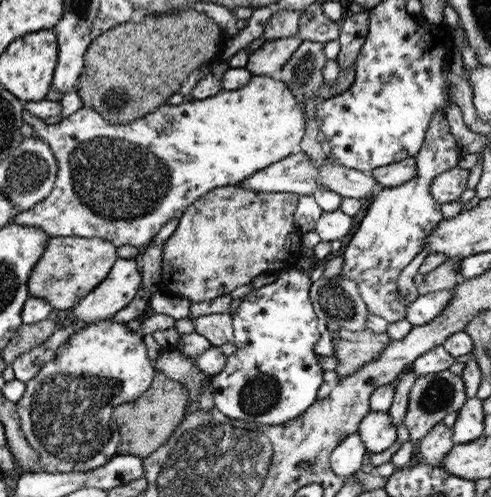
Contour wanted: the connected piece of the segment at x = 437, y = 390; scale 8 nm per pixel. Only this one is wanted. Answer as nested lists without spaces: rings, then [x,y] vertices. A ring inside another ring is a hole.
[[[443,370],[418,376],[410,389],[406,417],[403,421],[408,432],[410,432],[409,440],[416,442],[422,440],[435,424],[444,420],[448,414],[458,412],[467,399],[461,375],[456,375],[449,370]]]

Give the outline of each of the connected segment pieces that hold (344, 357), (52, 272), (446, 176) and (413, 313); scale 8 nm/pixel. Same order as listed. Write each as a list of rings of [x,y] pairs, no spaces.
[[[342,327],[336,329],[331,355],[338,359],[335,371],[341,379],[378,358],[392,341],[388,333],[376,333],[368,328],[359,331],[349,331]]]
[[[50,237],[40,260],[30,272],[28,292],[34,298],[43,298],[56,310],[68,310],[98,286],[118,260],[116,247],[103,238]]]
[[[456,167],[442,172],[430,184],[430,194],[440,205],[456,202],[467,191],[467,182],[471,170]]]
[[[442,290],[419,297],[406,309],[405,318],[412,326],[420,326],[433,321],[448,305],[453,297],[453,290]]]

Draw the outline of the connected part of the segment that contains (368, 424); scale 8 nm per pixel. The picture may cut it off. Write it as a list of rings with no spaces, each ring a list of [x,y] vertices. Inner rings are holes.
[[[370,412],[362,418],[357,433],[367,450],[374,454],[384,452],[396,442],[396,426],[386,412]]]

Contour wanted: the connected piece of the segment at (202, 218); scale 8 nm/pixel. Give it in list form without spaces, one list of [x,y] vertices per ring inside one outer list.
[[[240,185],[219,187],[210,191],[210,193],[203,195],[201,198],[198,198],[198,201],[195,201],[182,214],[176,230],[174,230],[173,234],[163,244],[163,249],[161,250],[163,276],[161,289],[170,294],[187,298],[188,300],[191,300],[192,303],[201,303],[224,295],[230,295],[235,288],[252,283],[252,280],[261,274],[270,274],[272,272],[280,272],[282,270],[288,270],[288,268],[294,268],[301,259],[301,250],[303,245],[303,235],[299,229],[296,228],[293,221],[298,200],[300,200],[300,196],[298,194],[288,192],[248,192],[248,190],[240,188]]]

